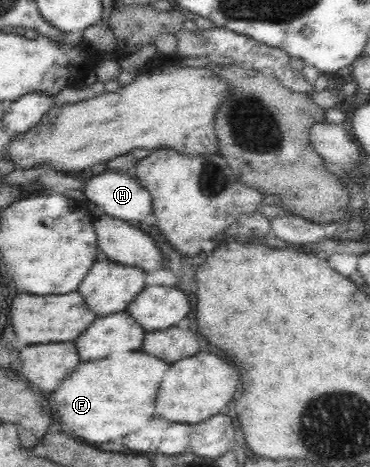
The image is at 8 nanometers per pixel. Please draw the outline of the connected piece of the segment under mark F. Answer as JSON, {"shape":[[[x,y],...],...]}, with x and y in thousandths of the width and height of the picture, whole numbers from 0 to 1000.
{"shape":[[[384,752],[319,756],[319,760],[297,760],[286,769],[270,769],[270,773],[216,777],[168,816],[162,829],[151,829],[135,846],[122,846],[122,850],[141,854],[157,867],[151,880],[162,889],[173,927],[184,927],[195,936],[216,936],[216,940],[243,944],[243,949],[286,949],[286,944],[341,936],[357,923],[373,923],[378,914],[389,914],[411,897],[422,842],[427,842],[427,829],[432,829],[432,816],[443,807],[449,790],[454,790],[454,782],[438,769],[422,769],[422,764],[395,760]]]}

